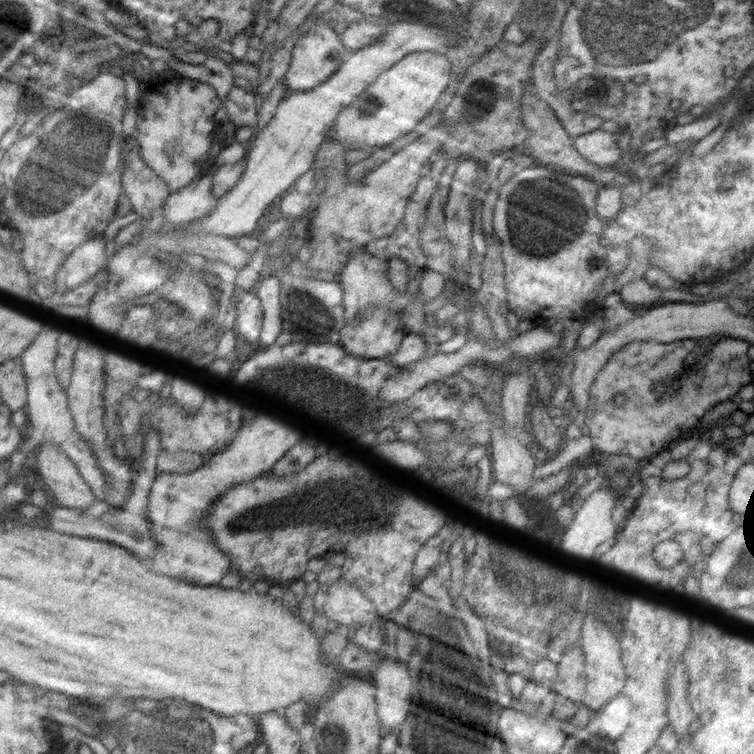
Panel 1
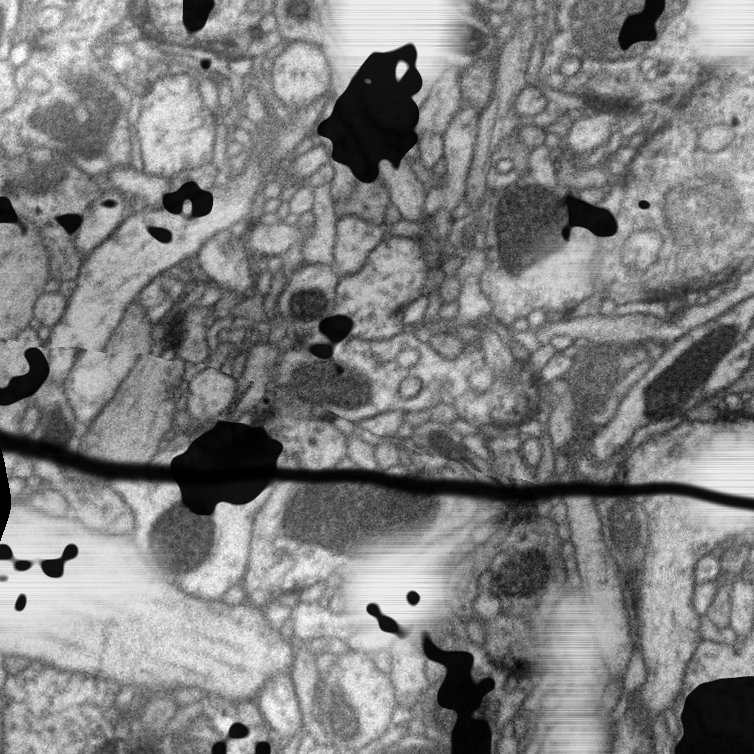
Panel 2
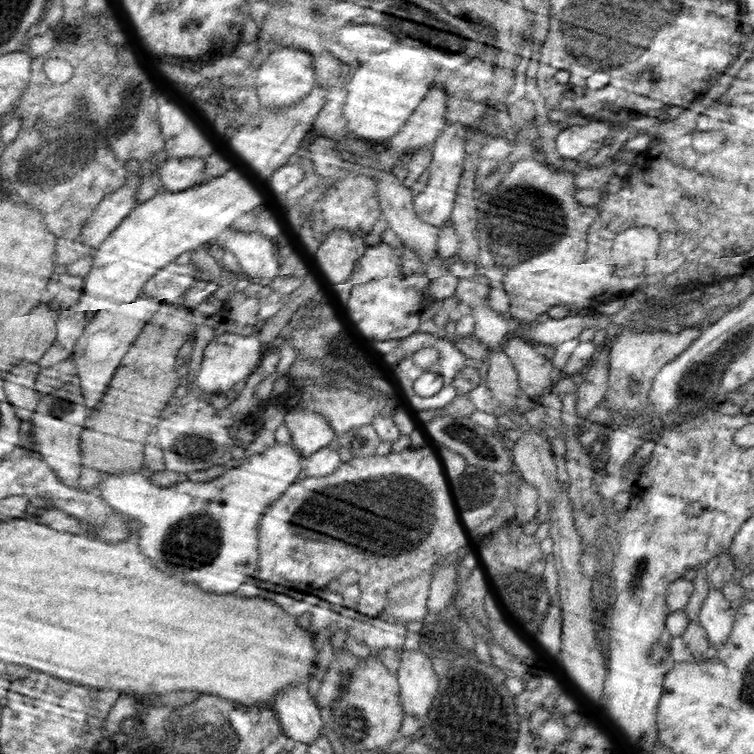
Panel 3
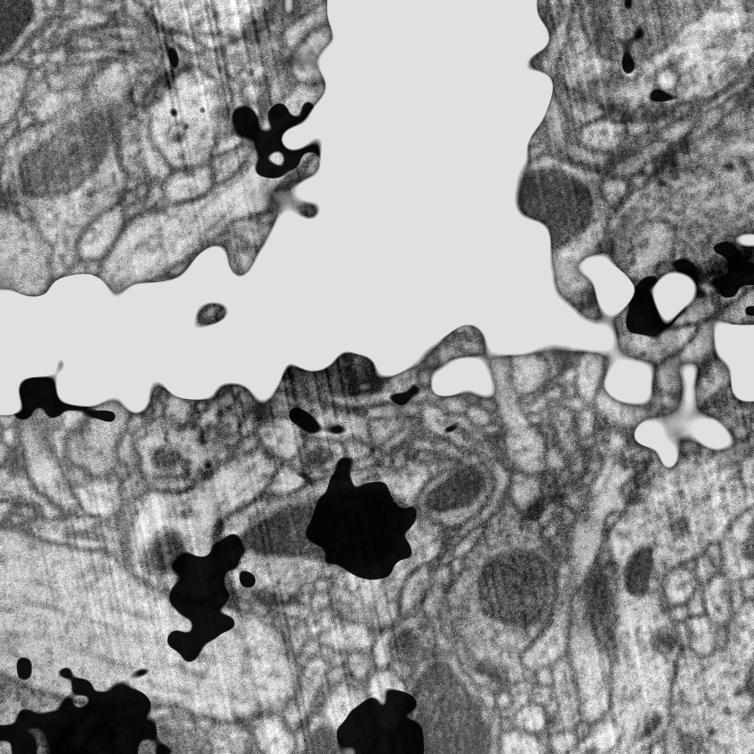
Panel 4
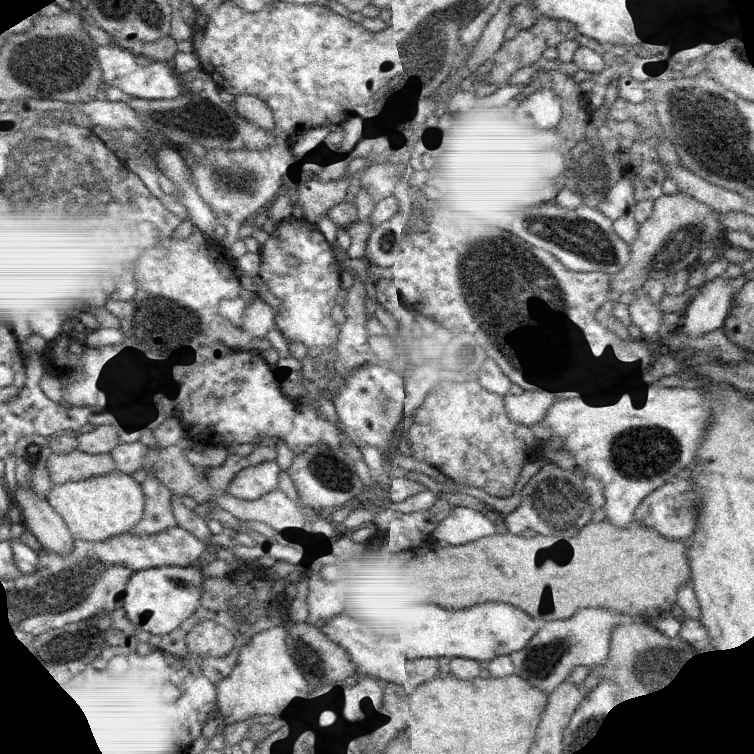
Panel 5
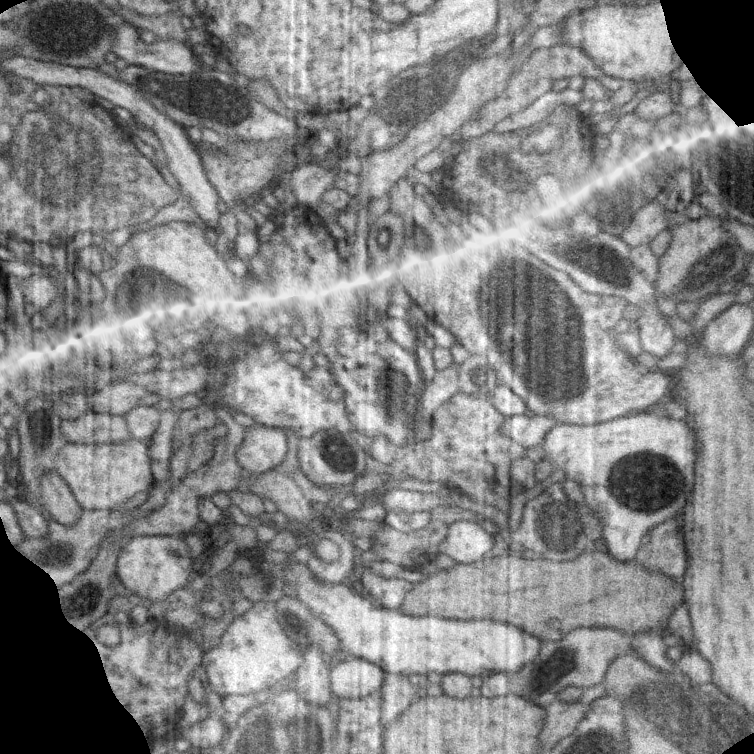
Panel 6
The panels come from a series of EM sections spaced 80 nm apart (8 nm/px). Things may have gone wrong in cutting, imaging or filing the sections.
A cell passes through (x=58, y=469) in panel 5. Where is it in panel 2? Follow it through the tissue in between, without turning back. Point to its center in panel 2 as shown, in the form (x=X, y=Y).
(x=444, y=99)

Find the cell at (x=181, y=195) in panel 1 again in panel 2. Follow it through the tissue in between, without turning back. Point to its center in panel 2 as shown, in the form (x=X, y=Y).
(x=152, y=188)

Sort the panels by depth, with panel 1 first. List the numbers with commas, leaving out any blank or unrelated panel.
1, 4, 3, 2, 6, 5

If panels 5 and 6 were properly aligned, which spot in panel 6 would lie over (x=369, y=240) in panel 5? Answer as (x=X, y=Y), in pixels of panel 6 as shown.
(x=367, y=228)

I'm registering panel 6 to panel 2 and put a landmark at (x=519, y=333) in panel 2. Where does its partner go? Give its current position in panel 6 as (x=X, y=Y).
(x=243, y=264)

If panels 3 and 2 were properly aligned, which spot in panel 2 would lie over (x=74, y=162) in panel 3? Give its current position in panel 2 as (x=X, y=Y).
(x=56, y=177)

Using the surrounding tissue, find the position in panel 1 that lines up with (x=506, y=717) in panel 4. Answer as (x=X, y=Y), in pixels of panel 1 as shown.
(x=514, y=699)

